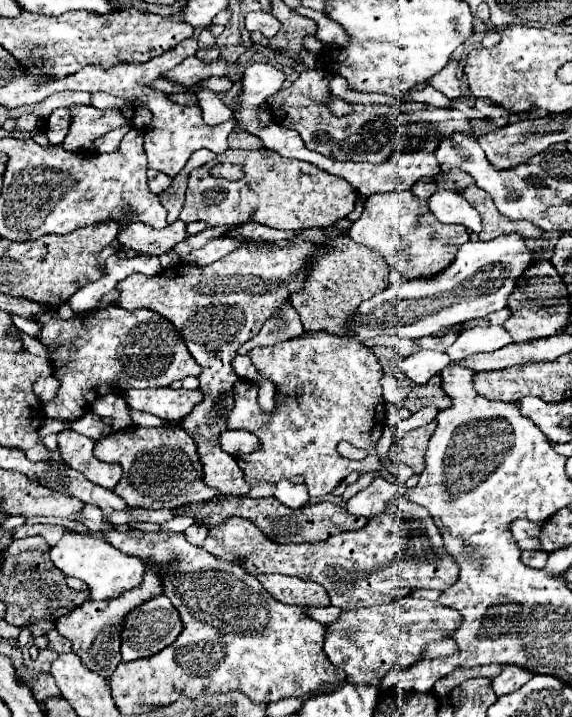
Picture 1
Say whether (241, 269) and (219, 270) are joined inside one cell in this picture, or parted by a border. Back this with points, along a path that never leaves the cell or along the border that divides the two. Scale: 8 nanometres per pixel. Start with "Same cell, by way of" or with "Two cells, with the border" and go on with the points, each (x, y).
Same cell, by way of (230, 271)

